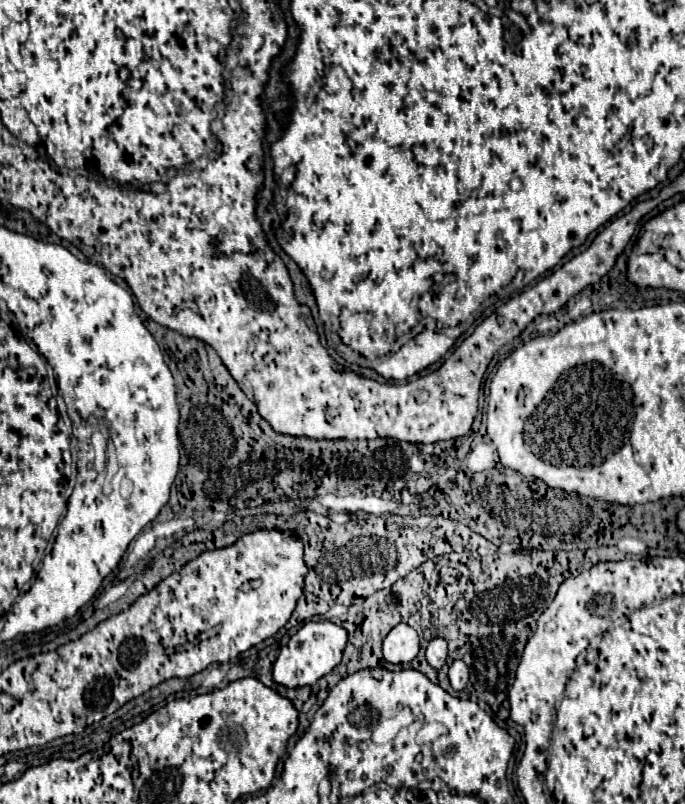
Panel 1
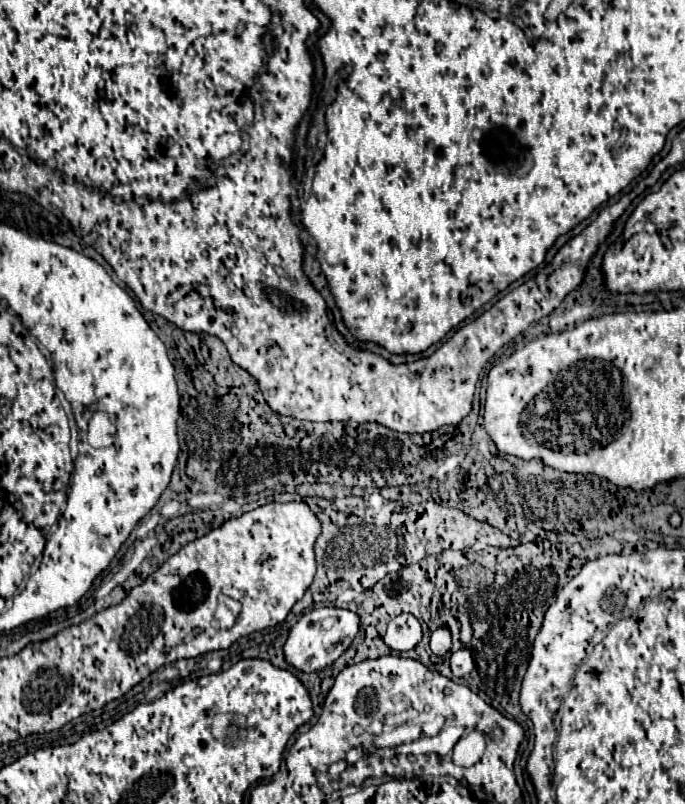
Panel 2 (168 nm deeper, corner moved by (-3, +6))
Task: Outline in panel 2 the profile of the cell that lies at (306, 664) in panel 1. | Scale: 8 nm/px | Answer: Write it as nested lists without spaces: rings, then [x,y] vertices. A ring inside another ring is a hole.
[[[317,608],[301,616],[291,628],[285,642],[285,658],[289,664],[303,672],[315,672],[331,666],[353,642],[359,632],[359,616],[345,608]]]

